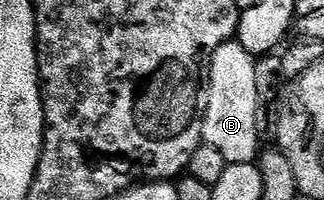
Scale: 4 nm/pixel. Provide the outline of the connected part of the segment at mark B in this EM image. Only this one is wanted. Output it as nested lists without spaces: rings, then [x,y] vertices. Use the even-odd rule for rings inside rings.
[[[237,39],[226,41],[208,58],[208,84],[202,115],[202,139],[205,144],[216,147],[220,155],[224,155],[227,165],[251,163],[260,153],[260,148],[258,149],[260,123],[256,119],[257,74],[256,59],[248,51],[244,51],[244,47],[240,47]]]

